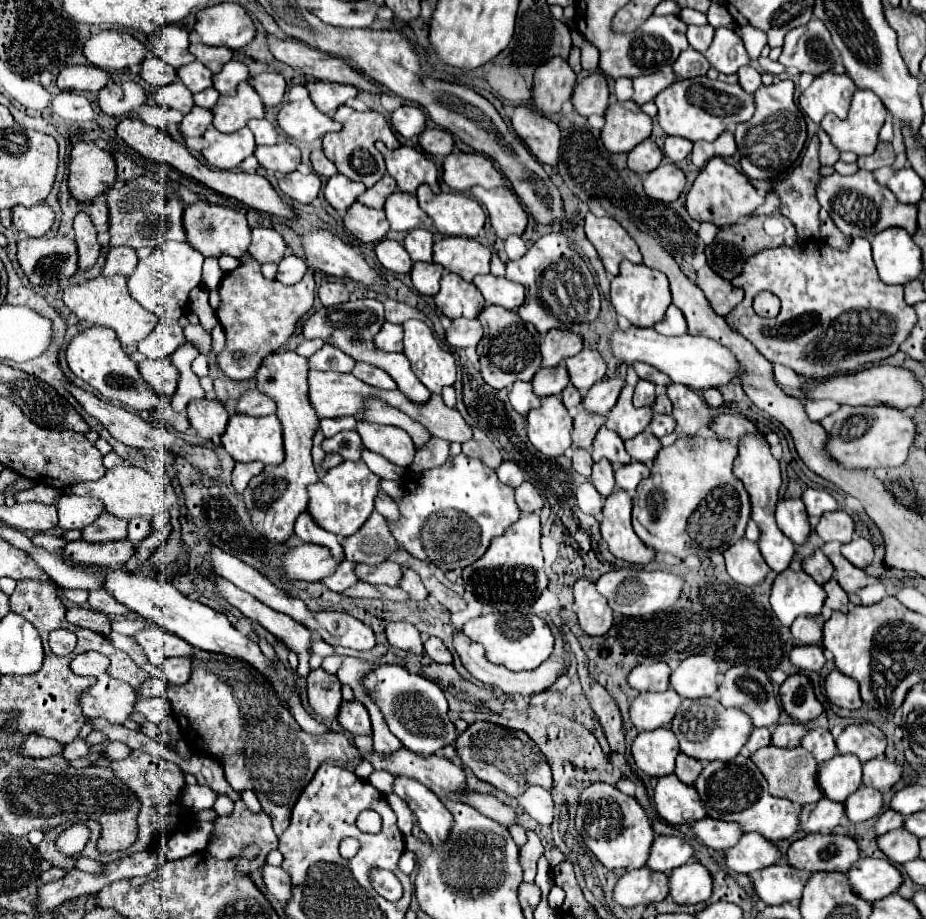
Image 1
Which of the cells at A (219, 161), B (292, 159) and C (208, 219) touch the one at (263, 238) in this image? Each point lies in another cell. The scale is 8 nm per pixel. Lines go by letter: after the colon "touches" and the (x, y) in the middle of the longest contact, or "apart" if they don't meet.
A: apart
B: apart
C: touches (250, 240)

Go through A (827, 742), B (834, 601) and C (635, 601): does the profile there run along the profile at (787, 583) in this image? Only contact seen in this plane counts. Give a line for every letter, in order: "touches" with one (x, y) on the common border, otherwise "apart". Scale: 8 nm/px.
A: apart
B: touches (825, 593)
C: apart

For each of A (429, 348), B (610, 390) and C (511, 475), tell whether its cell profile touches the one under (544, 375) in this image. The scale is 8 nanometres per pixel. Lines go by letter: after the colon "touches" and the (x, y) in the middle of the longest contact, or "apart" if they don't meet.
A: apart
B: apart
C: apart

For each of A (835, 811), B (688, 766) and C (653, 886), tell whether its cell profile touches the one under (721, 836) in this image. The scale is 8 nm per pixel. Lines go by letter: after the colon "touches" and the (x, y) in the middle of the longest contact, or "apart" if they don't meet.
A: apart
B: apart
C: apart

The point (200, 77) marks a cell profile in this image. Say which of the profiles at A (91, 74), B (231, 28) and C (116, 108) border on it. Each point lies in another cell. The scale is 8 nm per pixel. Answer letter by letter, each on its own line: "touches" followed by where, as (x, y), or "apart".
A: apart
B: apart
C: apart

